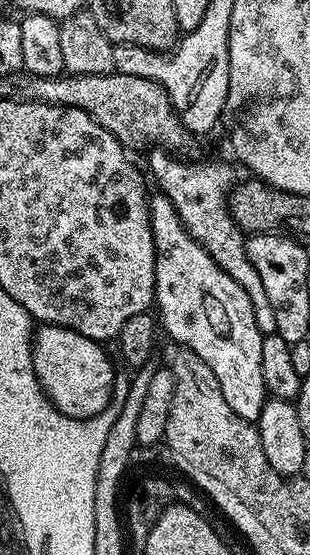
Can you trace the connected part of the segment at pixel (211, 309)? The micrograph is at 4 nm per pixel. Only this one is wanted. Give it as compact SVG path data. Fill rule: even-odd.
M160 194L148 197L147 207L151 218L151 234L155 242L155 308L159 313L159 324L171 339L182 349L199 354L211 370L215 370L215 378L219 378L219 390L223 390L223 398L227 398L227 406L239 414L244 420L257 421L263 410L267 393L263 382L263 334L255 322L255 310L251 306L251 298L247 298L247 290L231 278L191 238L191 234L183 226L179 218L179 210L171 206L171 198Z

